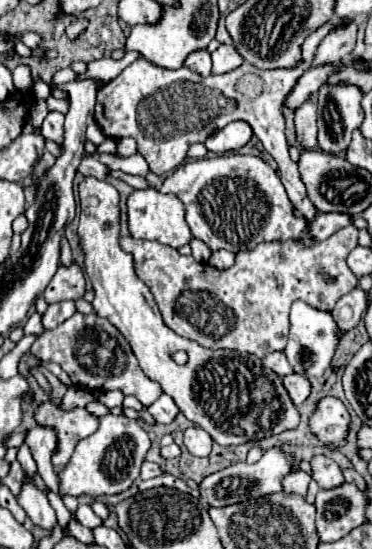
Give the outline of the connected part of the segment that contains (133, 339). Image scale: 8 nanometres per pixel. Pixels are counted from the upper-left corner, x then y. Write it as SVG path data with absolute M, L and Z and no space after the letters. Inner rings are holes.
M84 178L80 182L80 248L84 252L84 268L94 288L92 308L96 316L108 318L128 340L144 374L158 382L162 390L176 402L180 412L196 426L204 428L220 446L238 446L250 440L280 434L298 426L300 416L292 404L282 380L268 370L260 358L242 356L234 350L210 350L198 342L186 340L166 328L162 314L148 290L136 276L132 256L120 244L120 194L102 180ZM186 350L190 360L178 366L170 354Z

